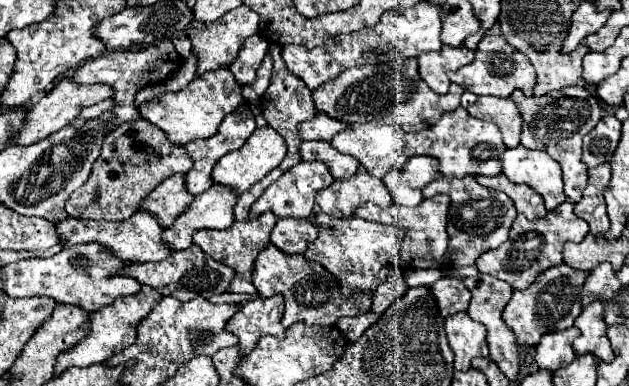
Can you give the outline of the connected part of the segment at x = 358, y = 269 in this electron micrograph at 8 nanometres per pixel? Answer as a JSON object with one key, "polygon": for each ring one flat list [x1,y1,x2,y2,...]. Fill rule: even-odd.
{"polygon":[[319,213,315,217,315,223,319,225,319,235,305,251,305,259,321,263,329,273,333,273,341,281,345,297,349,297,349,293,377,289,377,285,383,283,389,273,401,265,399,237,395,233,395,227,357,217,335,219,325,213]]}

